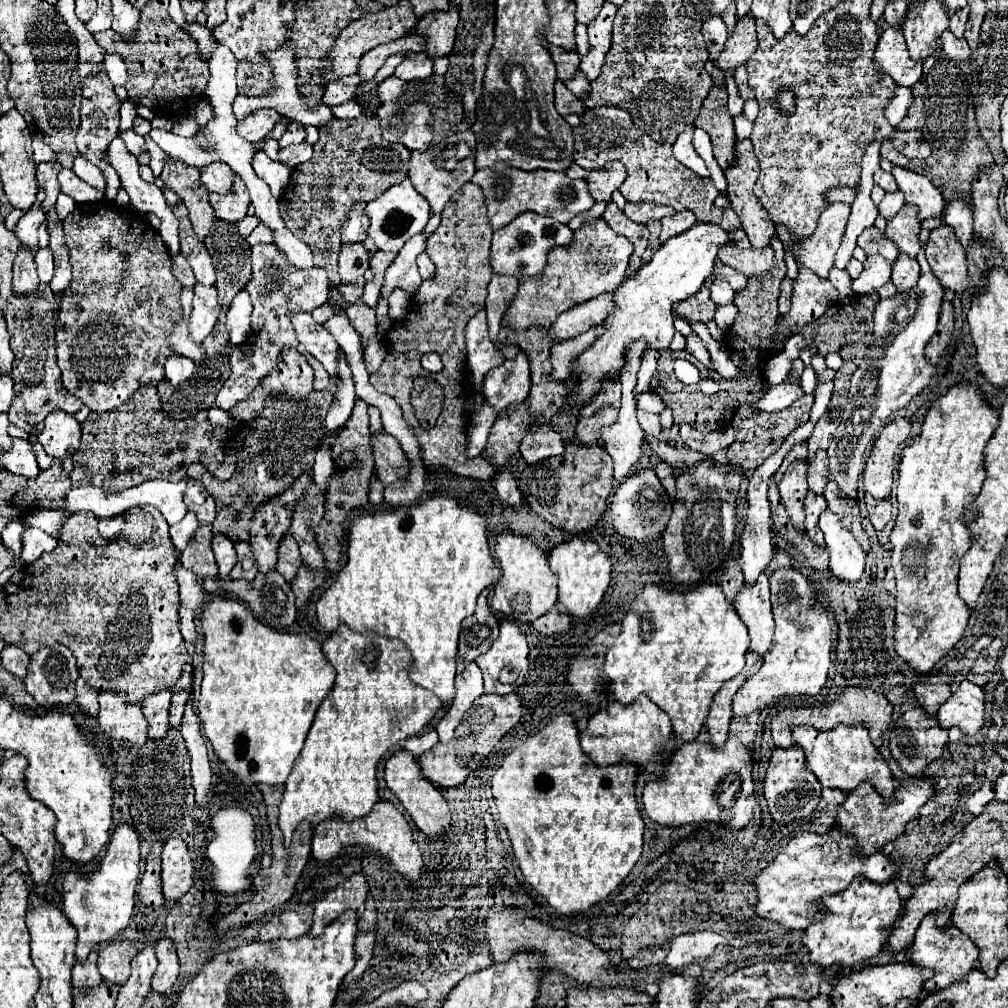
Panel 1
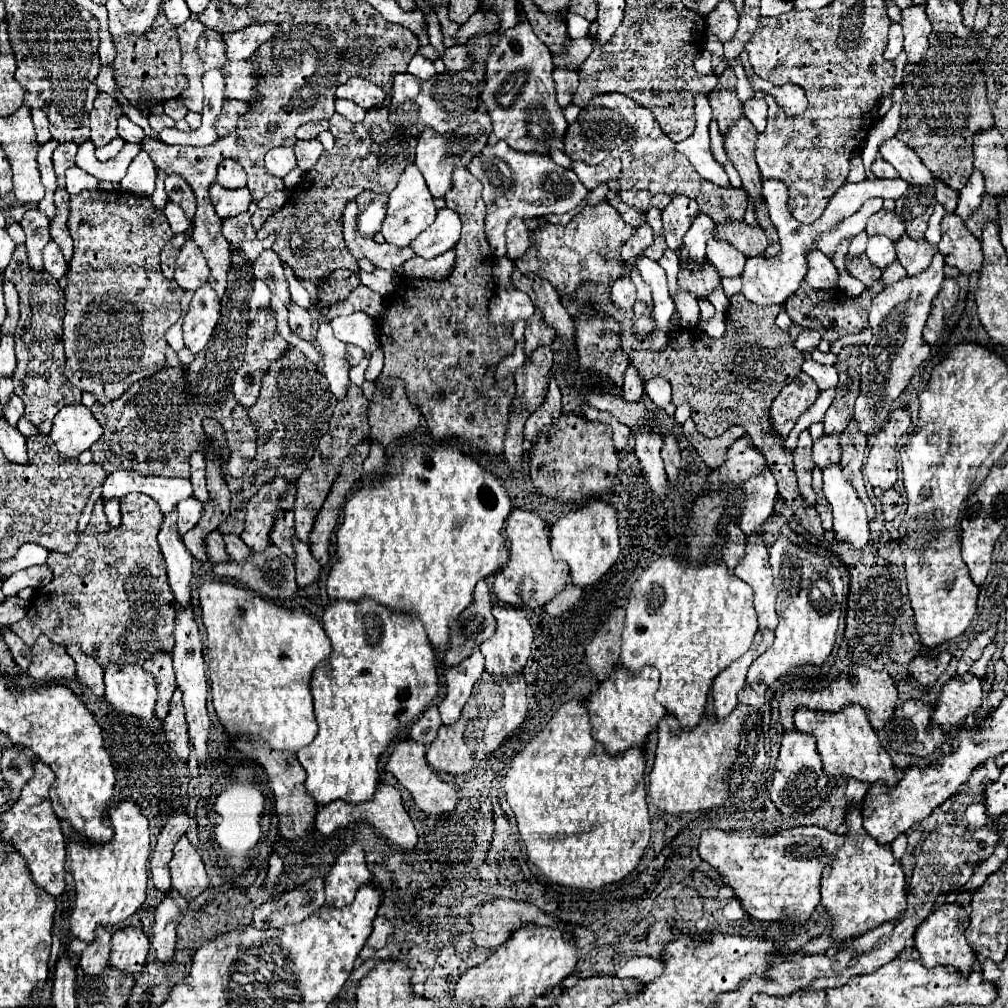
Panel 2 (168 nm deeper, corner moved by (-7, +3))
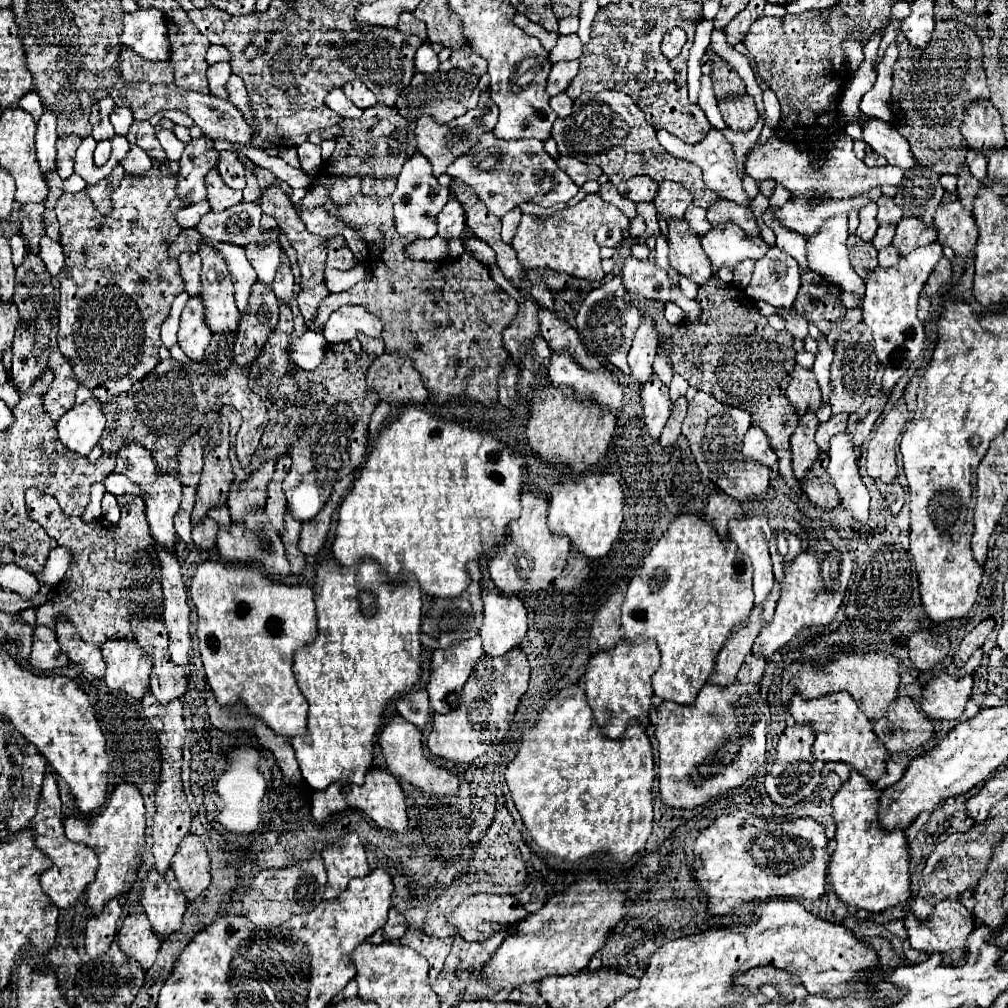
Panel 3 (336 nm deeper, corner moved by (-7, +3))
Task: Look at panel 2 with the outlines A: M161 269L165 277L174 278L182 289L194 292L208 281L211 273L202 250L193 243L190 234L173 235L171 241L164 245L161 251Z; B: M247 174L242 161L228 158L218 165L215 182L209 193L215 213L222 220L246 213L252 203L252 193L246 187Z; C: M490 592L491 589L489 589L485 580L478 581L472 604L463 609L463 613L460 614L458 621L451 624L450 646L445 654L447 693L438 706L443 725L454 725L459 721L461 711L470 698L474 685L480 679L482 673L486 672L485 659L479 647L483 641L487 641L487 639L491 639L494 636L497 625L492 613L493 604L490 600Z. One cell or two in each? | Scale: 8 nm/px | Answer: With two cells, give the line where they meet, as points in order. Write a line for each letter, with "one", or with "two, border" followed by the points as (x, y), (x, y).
A: two, border (187, 235), (177, 253), (173, 277)
B: two, border (214, 182), (226, 188), (245, 187)
C: two, border (478, 648), (460, 662), (447, 668)

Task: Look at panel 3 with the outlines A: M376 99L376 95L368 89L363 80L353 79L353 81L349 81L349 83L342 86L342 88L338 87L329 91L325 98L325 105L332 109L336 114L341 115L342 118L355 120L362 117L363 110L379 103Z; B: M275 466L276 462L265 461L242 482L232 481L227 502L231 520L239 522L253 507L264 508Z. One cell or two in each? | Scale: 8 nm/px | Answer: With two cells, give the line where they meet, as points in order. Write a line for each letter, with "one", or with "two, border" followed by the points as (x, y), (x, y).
A: two, border (342, 88), (343, 92), (359, 108), (363, 109)
B: one

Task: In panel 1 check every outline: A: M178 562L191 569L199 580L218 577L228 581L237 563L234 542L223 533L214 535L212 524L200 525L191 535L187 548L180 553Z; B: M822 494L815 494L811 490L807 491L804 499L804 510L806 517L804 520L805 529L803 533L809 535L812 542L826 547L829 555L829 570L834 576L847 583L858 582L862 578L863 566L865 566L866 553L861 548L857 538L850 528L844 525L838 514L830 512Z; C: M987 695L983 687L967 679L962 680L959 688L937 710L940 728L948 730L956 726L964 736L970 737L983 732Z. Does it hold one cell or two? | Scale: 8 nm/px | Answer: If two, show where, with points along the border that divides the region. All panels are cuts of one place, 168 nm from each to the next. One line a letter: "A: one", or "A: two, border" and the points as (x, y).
A: two, border (213, 534), (211, 550), (217, 566), (218, 576)
B: two, border (826, 509), (818, 515), (818, 526), (823, 535), (824, 546)
C: one

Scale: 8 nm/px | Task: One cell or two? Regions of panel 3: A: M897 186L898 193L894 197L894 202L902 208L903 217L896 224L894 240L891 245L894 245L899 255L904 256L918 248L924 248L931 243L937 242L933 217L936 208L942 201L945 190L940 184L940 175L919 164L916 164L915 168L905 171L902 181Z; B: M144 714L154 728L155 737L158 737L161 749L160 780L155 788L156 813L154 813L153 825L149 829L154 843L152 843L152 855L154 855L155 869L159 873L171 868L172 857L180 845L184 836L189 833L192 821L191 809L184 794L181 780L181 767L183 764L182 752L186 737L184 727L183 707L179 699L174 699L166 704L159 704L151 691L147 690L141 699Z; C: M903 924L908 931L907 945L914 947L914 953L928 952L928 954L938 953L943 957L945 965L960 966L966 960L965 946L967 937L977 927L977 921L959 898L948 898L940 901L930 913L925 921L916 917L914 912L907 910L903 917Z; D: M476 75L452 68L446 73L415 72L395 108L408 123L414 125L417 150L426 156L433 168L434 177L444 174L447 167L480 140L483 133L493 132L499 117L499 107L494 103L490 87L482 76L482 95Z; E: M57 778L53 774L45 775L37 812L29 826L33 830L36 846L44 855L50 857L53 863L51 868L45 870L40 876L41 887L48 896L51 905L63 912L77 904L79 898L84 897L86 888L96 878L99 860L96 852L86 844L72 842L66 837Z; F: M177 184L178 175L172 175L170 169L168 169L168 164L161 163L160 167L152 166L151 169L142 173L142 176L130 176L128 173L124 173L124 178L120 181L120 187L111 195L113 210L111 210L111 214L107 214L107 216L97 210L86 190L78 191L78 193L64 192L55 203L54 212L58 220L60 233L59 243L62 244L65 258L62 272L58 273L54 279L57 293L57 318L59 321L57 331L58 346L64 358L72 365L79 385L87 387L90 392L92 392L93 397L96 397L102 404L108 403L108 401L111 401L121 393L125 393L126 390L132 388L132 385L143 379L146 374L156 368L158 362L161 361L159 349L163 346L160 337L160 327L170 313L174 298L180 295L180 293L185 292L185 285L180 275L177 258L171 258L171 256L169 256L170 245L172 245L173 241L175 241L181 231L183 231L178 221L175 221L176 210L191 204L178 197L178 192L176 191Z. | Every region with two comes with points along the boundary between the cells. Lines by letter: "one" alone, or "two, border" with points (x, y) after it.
A: two, border (903, 216), (916, 216), (926, 224), (933, 224)
B: one
C: one
D: two, border (480, 95), (474, 108), (448, 123), (438, 123), (429, 114), (424, 113), (414, 124)
E: one
F: one

